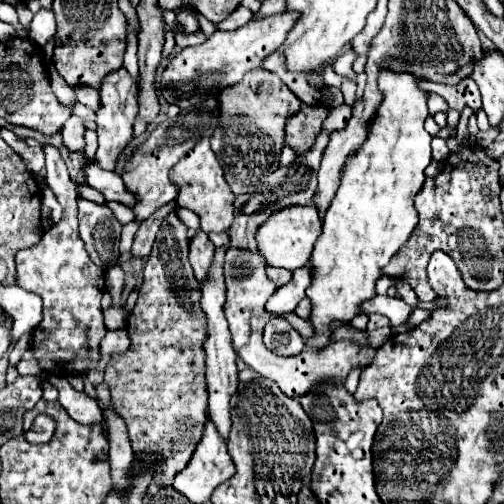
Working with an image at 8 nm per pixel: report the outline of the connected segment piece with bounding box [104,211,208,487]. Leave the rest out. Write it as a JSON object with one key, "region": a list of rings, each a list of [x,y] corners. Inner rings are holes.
{"region":[[[176,211],[164,219],[144,267],[144,281],[138,289],[136,307],[128,315],[126,331],[130,335],[130,349],[122,355],[112,355],[104,371],[104,383],[110,387],[112,407],[126,423],[132,449],[146,463],[162,463],[158,475],[154,477],[154,483],[160,481],[162,487],[172,487],[176,473],[188,465],[188,459],[192,459],[192,451],[196,449],[196,443],[200,443],[200,435],[208,419],[208,383],[204,379],[204,311],[200,311],[200,283],[196,281],[188,263],[190,239],[186,231],[188,229],[176,217]]]}

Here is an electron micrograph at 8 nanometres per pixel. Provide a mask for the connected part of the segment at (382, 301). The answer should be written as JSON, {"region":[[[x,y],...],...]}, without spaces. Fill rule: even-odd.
{"region":[[[376,295],[374,299],[364,303],[364,311],[386,315],[390,319],[390,325],[398,327],[398,325],[404,325],[410,319],[414,309],[408,303],[404,303],[402,299],[388,297],[388,295]]]}

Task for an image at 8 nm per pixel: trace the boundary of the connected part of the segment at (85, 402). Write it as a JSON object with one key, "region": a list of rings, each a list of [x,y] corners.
{"region":[[[44,375],[44,377],[58,389],[60,393],[58,401],[74,421],[82,425],[96,425],[102,421],[102,411],[94,399],[90,399],[86,393],[72,389],[66,379],[60,379],[56,375]]]}

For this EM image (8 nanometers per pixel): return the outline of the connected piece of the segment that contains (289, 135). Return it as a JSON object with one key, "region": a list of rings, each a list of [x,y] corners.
{"region":[[[304,105],[300,113],[288,117],[286,121],[286,143],[292,145],[298,151],[298,155],[304,155],[314,143],[316,135],[320,133],[326,117],[328,117],[328,107]]]}

